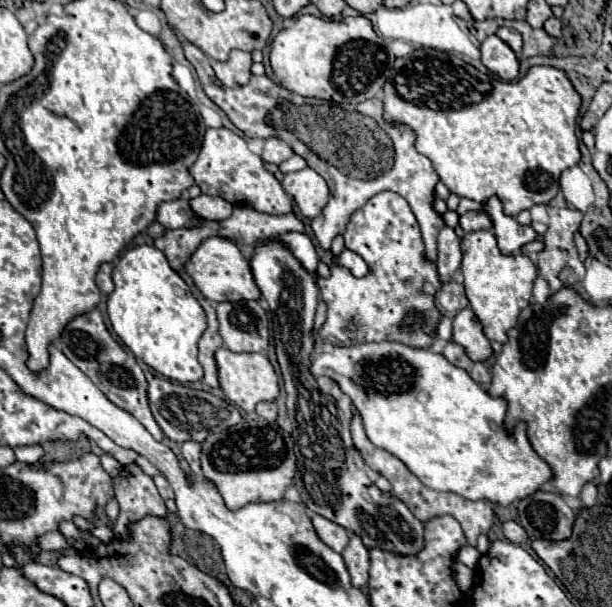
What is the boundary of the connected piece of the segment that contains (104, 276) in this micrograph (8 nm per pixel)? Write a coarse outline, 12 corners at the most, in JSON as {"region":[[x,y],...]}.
{"region":[[102,264],[96,276],[98,288],[106,294],[114,290],[114,264]]}

